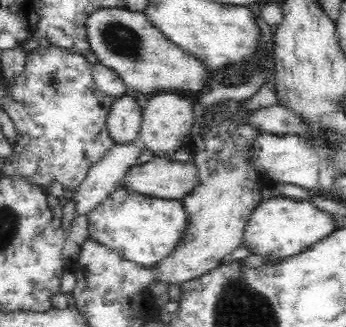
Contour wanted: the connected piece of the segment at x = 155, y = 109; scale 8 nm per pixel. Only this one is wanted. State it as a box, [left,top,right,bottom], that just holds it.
[139,92,198,158]

